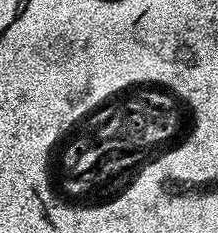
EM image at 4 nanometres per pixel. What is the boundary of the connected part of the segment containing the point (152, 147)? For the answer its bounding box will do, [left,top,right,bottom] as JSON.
[46,80,198,210]

